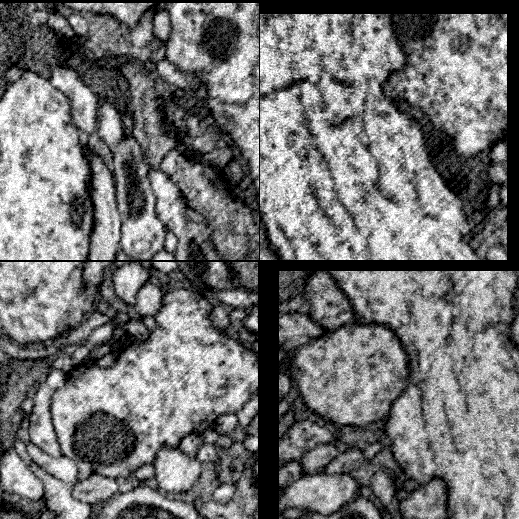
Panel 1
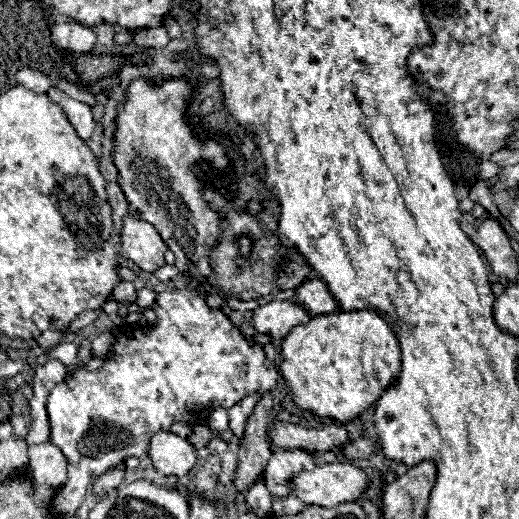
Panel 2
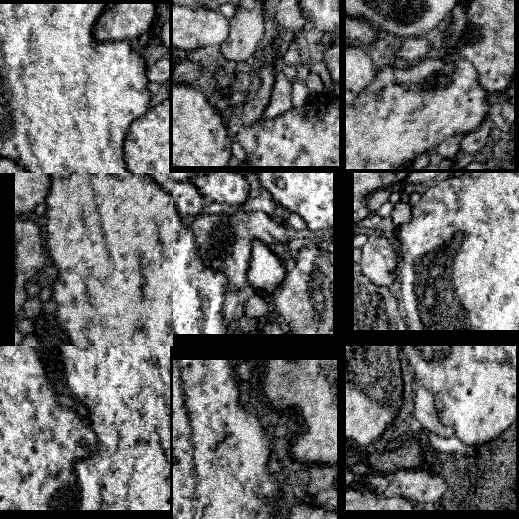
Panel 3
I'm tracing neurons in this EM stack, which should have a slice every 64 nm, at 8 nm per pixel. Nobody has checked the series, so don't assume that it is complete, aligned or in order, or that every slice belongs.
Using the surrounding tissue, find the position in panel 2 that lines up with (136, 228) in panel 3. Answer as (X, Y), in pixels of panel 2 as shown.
(395, 276)

